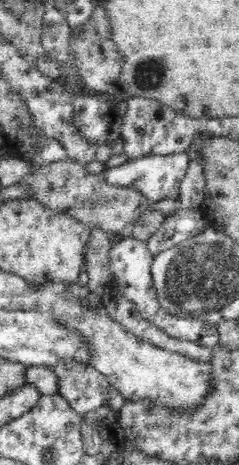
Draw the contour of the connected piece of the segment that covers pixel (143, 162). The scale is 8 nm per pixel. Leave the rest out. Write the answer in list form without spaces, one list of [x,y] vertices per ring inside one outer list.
[[[177,152],[171,154],[153,153],[143,157],[130,159],[120,166],[109,168],[106,171],[106,178],[113,185],[132,185],[142,191],[151,203],[162,199],[179,198],[180,185],[186,176],[192,152]]]

